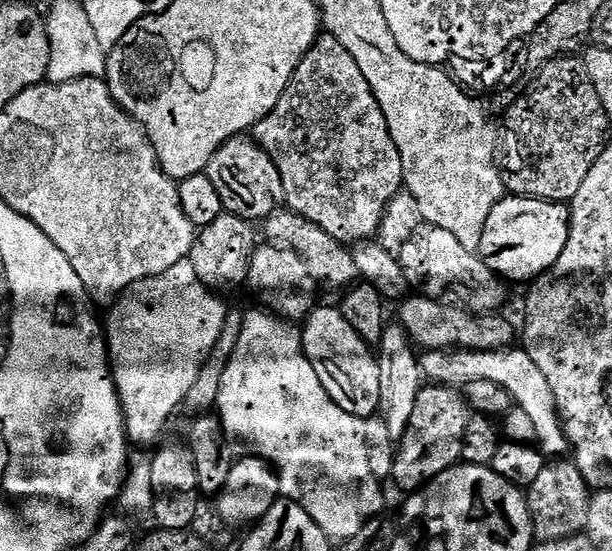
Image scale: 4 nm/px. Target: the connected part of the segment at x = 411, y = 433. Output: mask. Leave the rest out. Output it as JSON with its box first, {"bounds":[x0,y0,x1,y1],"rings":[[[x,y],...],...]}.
{"bounds":[392,384,470,492],"rings":[[[436,384],[422,385],[407,432],[403,432],[395,446],[392,485],[397,485],[404,492],[420,492],[440,474],[458,465],[463,452],[463,432],[467,432],[470,417],[469,402],[460,389]]]}

